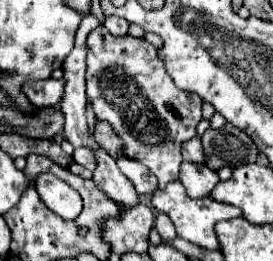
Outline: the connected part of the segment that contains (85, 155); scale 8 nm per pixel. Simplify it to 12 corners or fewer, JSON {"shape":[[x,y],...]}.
{"shape":[[87,147],[73,151],[73,161],[93,171],[95,157]]}

